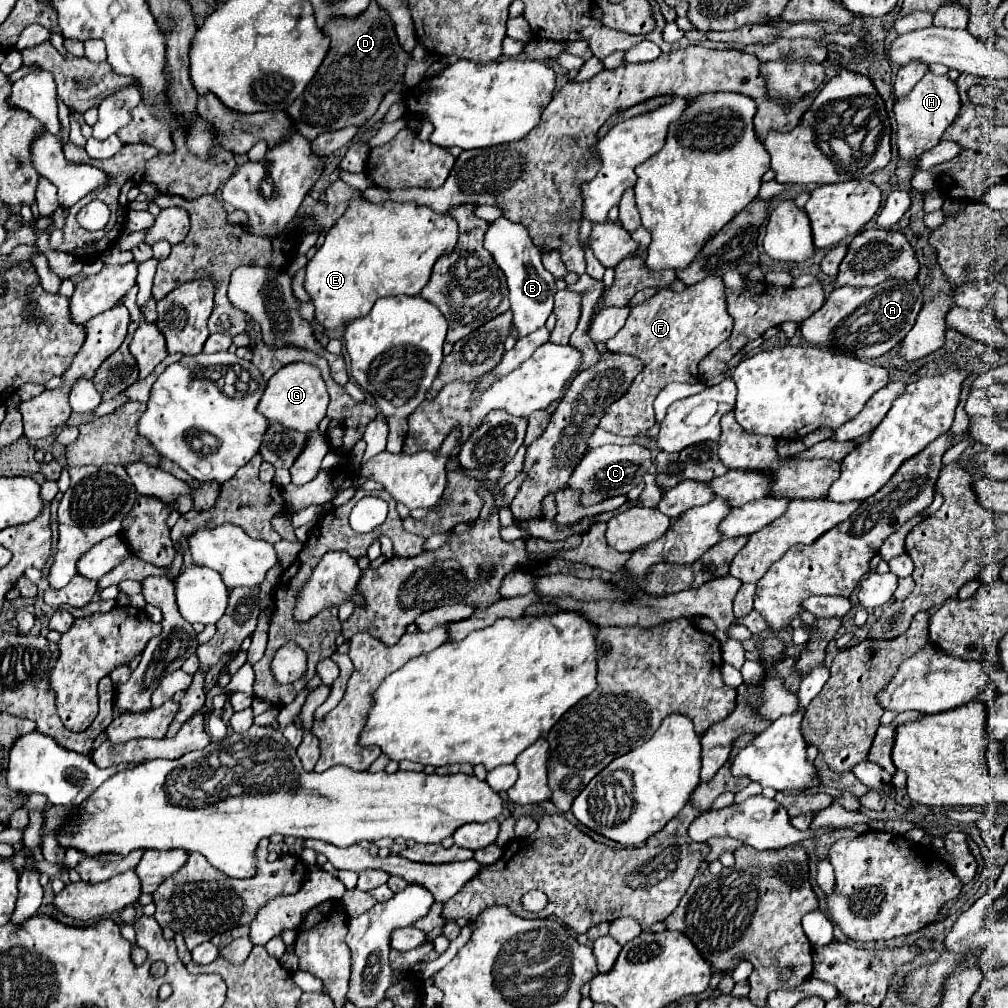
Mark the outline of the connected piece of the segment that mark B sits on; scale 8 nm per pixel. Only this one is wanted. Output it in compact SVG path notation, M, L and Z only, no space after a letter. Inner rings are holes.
M497 218L497 220L489 222L483 246L493 256L495 264L503 270L503 274L507 278L509 300L511 300L511 310L513 310L513 324L515 324L519 336L525 336L525 334L545 326L549 314L553 312L553 298L555 298L557 286L555 286L553 274L543 268L541 254L533 246L529 234L525 234L525 226L509 222L505 218Z

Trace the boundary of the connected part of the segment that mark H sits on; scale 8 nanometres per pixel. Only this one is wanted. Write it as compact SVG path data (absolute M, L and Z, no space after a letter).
M925 74L915 88L899 98L893 106L895 118L897 118L897 150L903 160L917 162L923 152L935 148L941 142L943 132L947 126L957 118L961 108L959 92L957 86L949 80L949 76L935 76L935 74Z

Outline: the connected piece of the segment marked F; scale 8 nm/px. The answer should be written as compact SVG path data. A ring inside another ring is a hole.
M705 278L683 292L659 290L651 300L631 308L625 326L607 340L613 354L629 354L645 362L645 370L633 380L627 394L605 408L599 428L617 436L637 436L653 426L653 400L671 382L699 382L697 364L731 334L733 320L725 310L725 284L721 278Z

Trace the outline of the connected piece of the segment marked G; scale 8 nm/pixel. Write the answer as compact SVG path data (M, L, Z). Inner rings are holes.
M291 362L269 378L267 390L265 390L257 410L271 422L281 422L283 426L289 426L293 430L319 432L319 422L325 418L327 404L329 404L329 394L325 390L321 372L311 364Z

